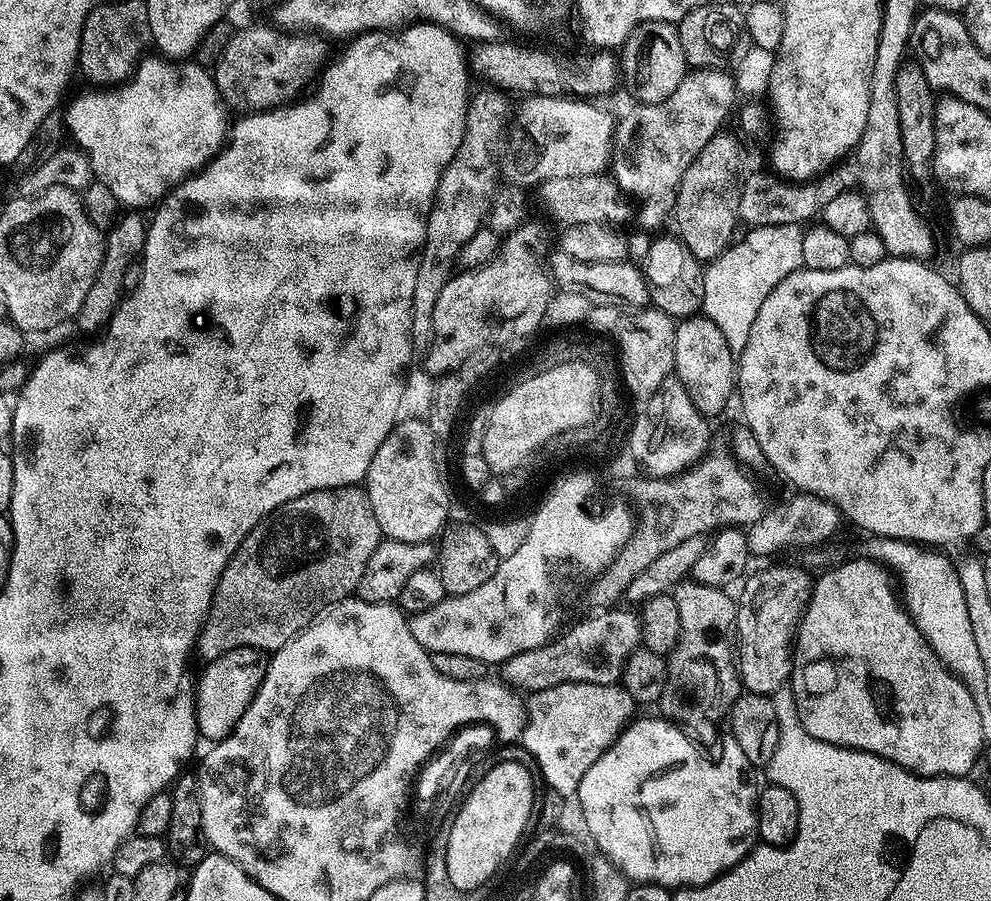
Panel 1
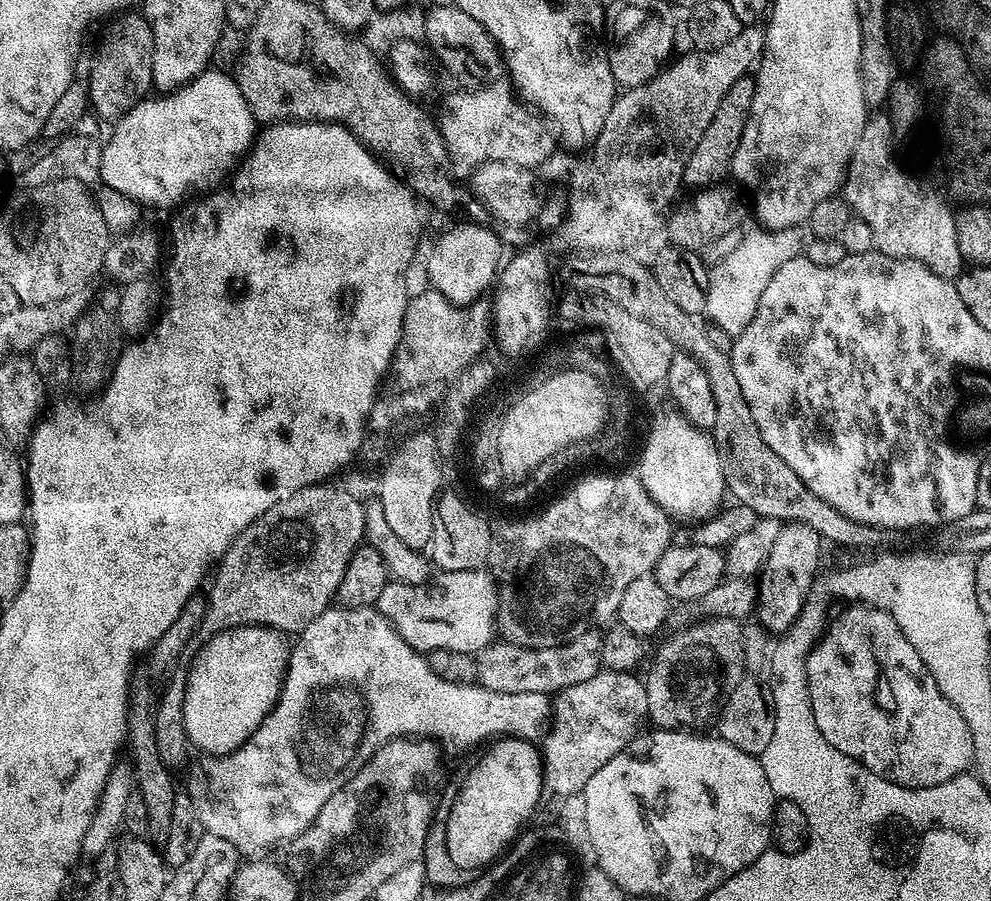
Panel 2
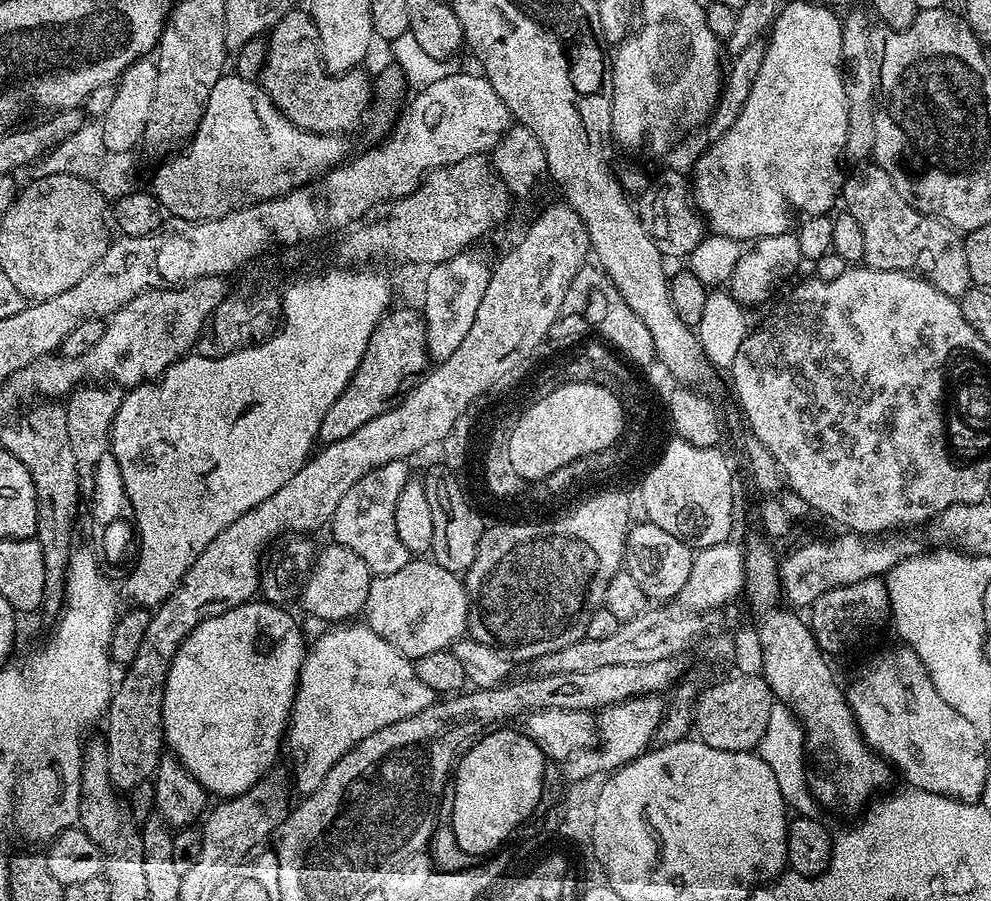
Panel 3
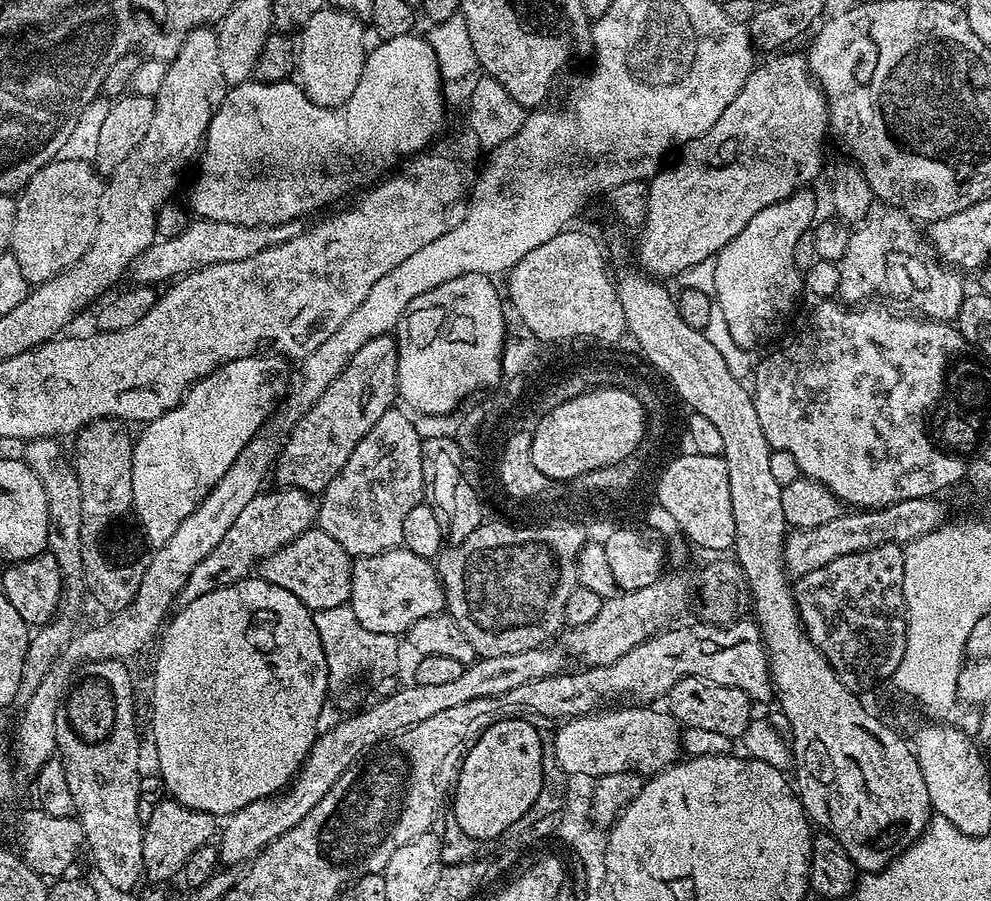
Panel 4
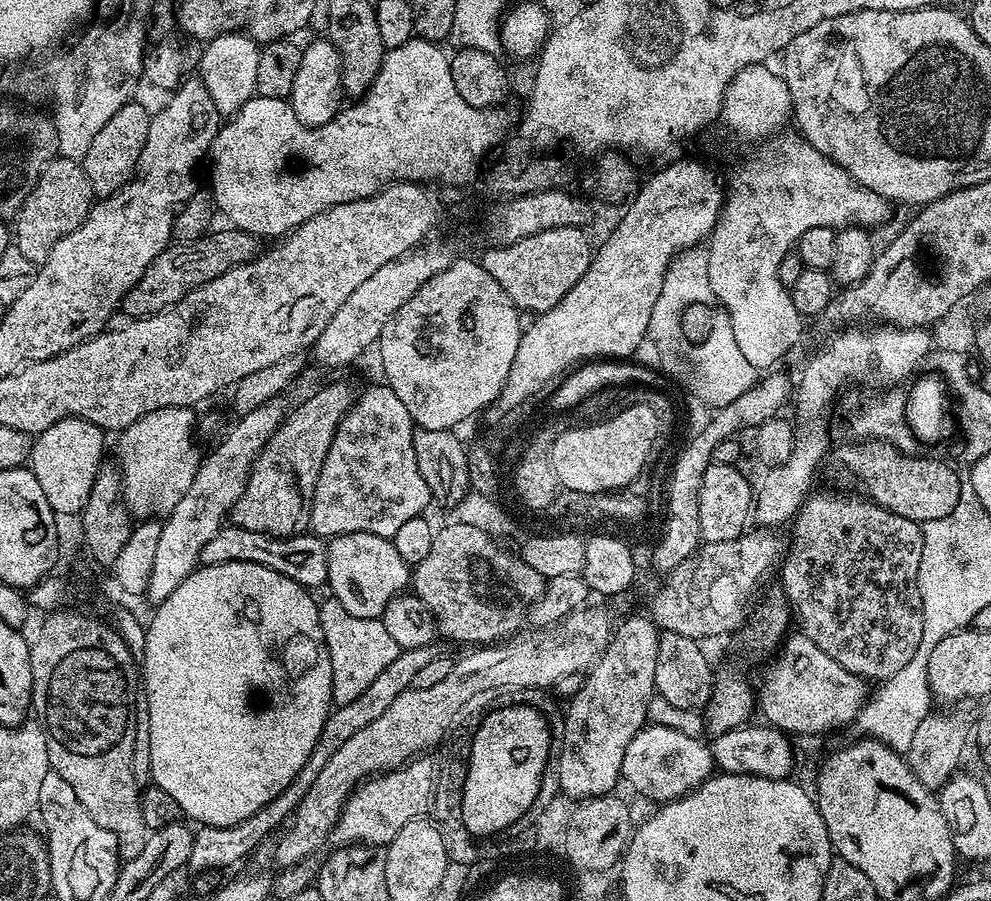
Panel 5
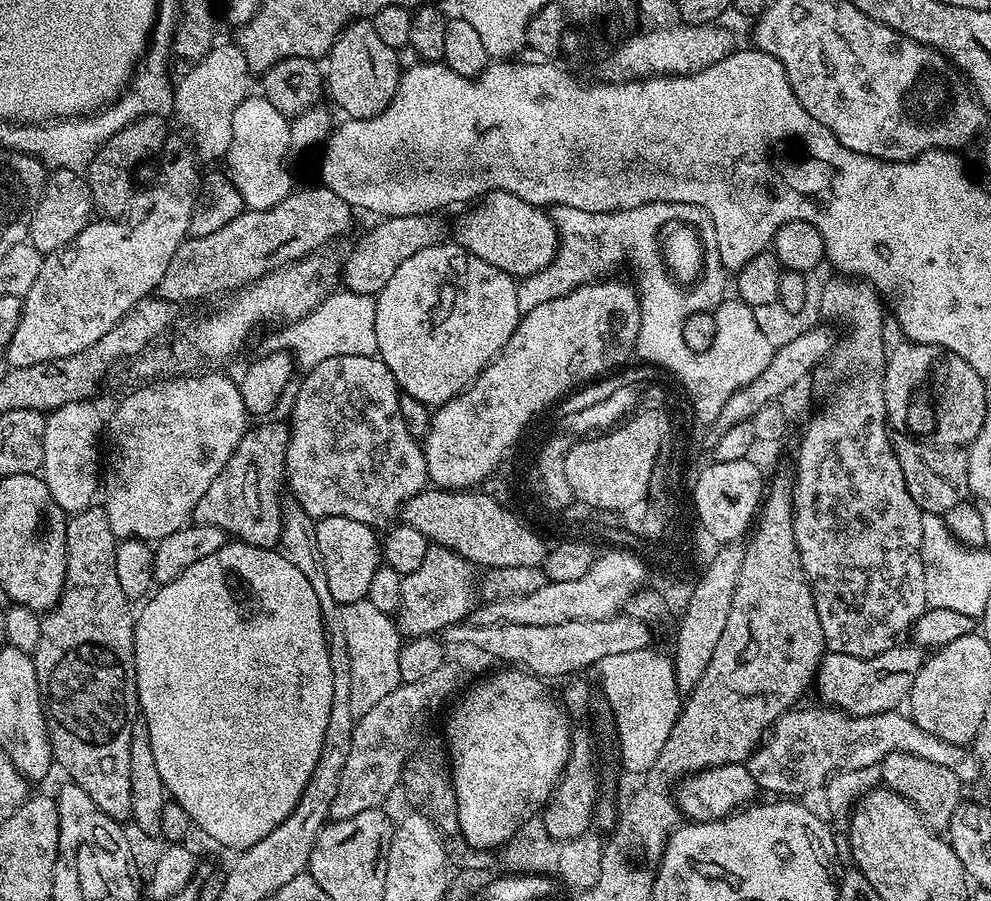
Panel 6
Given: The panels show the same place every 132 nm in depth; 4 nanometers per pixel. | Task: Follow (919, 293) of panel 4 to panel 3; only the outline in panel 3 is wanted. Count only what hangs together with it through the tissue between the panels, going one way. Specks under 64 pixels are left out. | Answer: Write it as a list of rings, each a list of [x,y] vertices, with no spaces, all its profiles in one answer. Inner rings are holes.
[[[872,164],[860,175],[847,177],[842,186],[842,202],[845,211],[862,226],[865,237],[863,263],[867,267],[920,275],[947,296],[959,298],[968,293],[972,283],[961,235],[944,221],[926,215],[906,202],[881,167]]]

